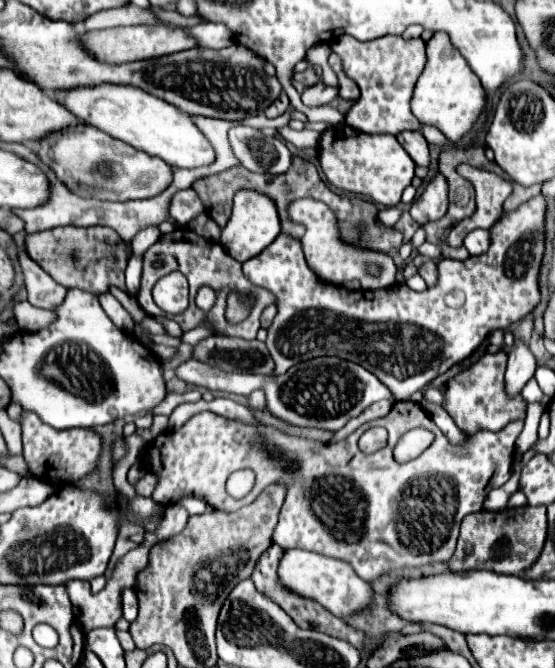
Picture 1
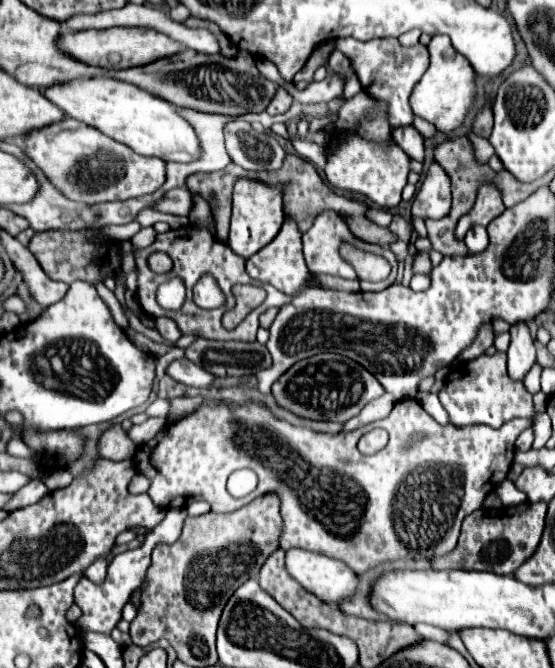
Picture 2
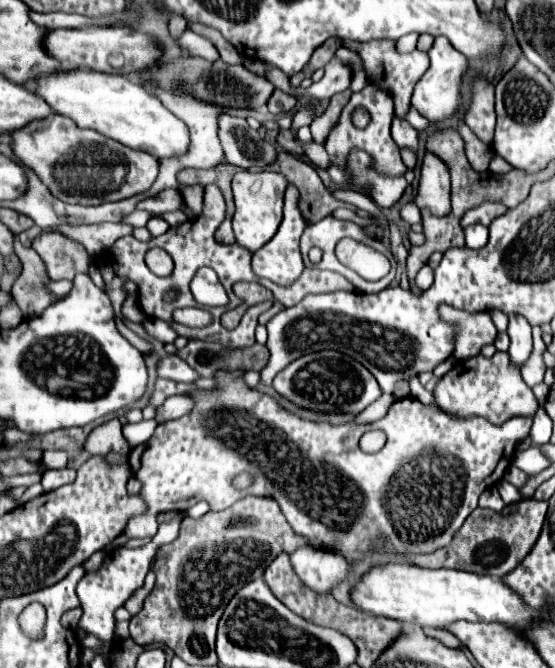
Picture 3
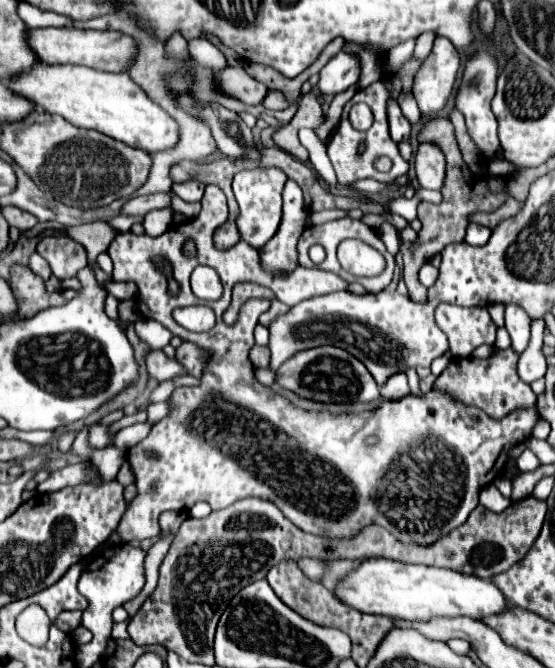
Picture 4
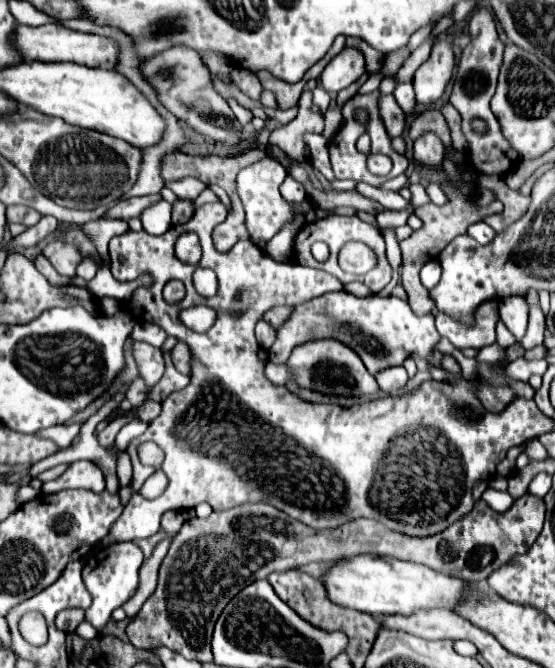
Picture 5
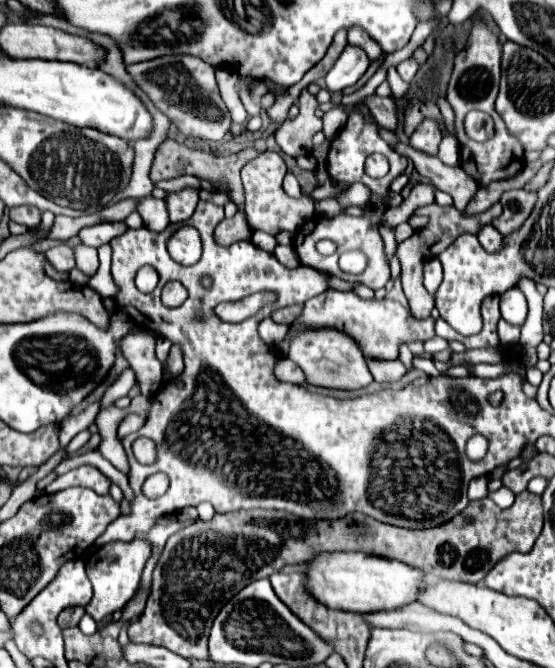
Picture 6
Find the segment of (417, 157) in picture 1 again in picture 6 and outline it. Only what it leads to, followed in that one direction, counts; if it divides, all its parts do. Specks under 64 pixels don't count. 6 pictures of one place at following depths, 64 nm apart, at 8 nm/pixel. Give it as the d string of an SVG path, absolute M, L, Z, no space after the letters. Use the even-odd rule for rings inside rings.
M372 94L372 96L362 98L360 102L366 104L366 108L370 110L372 118L380 126L384 126L388 130L394 130L396 128L396 124L398 124L398 112L396 112L396 104L394 104L392 98L380 98L380 96Z

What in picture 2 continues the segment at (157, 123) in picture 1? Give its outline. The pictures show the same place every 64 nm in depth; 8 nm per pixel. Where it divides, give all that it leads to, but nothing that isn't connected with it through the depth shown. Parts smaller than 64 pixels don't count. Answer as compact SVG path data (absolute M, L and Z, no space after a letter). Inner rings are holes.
M106 76L76 78L48 86L44 96L66 116L100 130L138 154L156 156L164 162L192 162L200 152L194 128L172 108L172 104L152 96L150 92L144 92L142 88L136 88L130 82Z

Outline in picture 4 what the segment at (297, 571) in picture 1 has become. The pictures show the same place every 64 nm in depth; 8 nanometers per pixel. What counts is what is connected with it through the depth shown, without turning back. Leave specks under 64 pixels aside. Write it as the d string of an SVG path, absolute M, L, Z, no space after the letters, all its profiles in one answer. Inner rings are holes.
M304 558L304 560L300 560L298 562L298 566L300 566L300 570L306 574L306 576L310 576L310 580L320 580L322 578L322 574L324 574L324 566L326 566L326 562L322 562L322 560L312 560L312 558Z

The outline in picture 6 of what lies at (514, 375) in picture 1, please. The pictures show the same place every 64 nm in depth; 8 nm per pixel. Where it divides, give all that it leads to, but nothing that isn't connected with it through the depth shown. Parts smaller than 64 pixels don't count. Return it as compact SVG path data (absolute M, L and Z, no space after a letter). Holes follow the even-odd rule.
M512 286L508 292L500 296L500 312L502 312L502 318L510 324L516 324L516 326L524 324L528 314L528 302L518 286Z

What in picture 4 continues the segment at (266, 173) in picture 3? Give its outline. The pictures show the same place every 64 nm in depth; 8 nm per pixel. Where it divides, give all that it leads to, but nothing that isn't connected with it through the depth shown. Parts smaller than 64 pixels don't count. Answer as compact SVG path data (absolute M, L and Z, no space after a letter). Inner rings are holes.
M258 166L254 170L242 170L234 176L234 194L240 204L240 216L238 216L238 230L242 234L242 240L248 242L254 248L262 248L278 230L282 220L282 188L286 184L286 174L280 168L264 168Z

